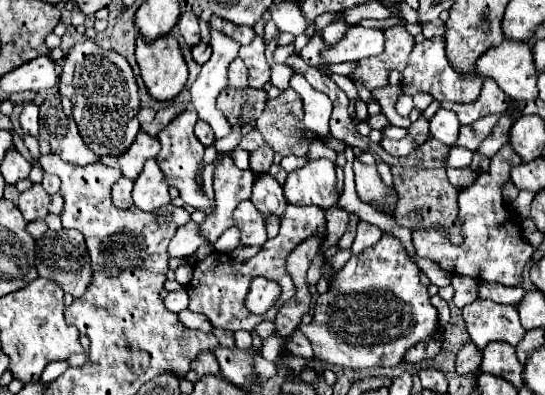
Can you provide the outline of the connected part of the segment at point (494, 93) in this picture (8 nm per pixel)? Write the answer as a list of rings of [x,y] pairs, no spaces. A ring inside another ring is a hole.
[[[489,77],[483,79],[483,89],[477,101],[473,103],[441,103],[443,109],[451,109],[457,113],[461,125],[469,125],[475,119],[487,117],[491,113],[505,113],[509,107],[511,99],[507,99],[507,95],[503,95],[503,91],[497,87],[497,83]]]

